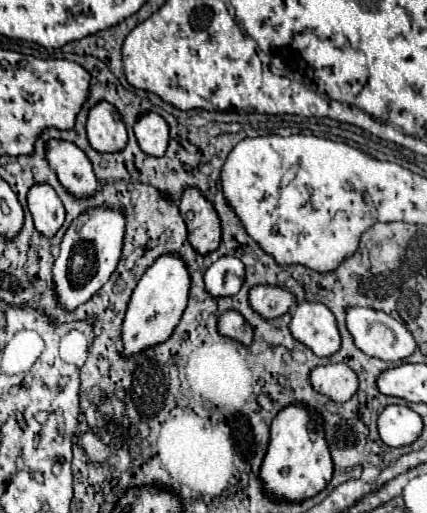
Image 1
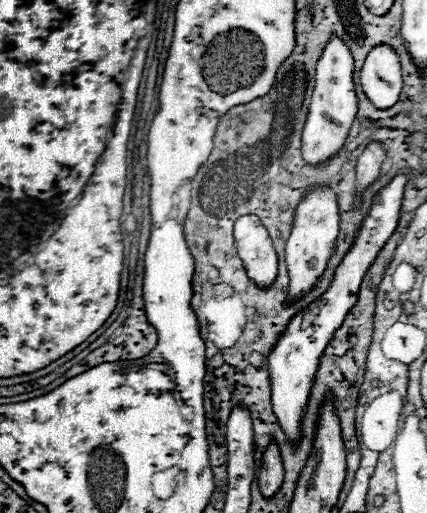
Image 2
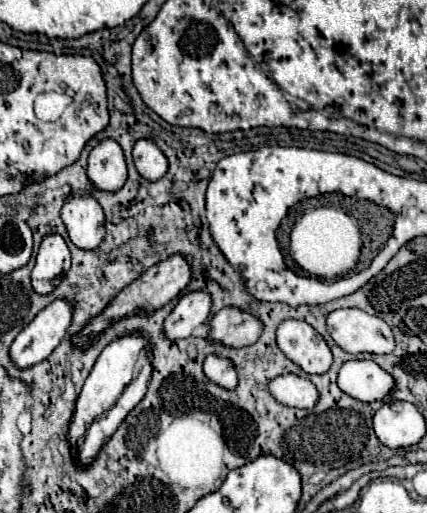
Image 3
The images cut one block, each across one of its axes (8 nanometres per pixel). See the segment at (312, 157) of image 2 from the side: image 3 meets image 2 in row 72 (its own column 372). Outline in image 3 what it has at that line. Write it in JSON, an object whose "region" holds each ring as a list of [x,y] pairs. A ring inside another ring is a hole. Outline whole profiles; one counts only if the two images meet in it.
{"region":[[[342,308],[328,314],[328,332],[334,342],[350,354],[390,354],[394,336],[390,326],[358,308]]]}

